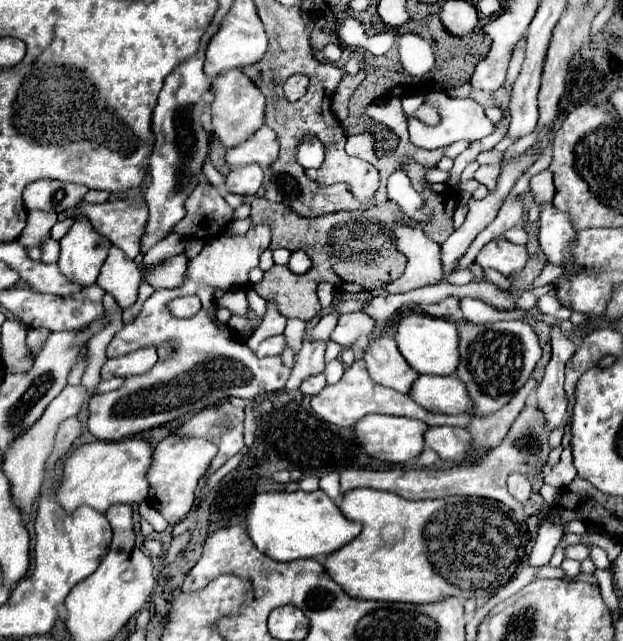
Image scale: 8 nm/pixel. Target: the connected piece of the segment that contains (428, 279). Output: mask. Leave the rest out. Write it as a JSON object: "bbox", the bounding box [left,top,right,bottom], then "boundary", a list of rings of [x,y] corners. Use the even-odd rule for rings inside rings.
{"bbox":[386,219,442,293],"boundary":[[[396,219],[392,225],[392,241],[396,249],[408,259],[408,265],[402,277],[386,285],[390,293],[406,293],[424,285],[442,283],[440,243],[428,239],[420,225],[410,227],[408,223]]]}

